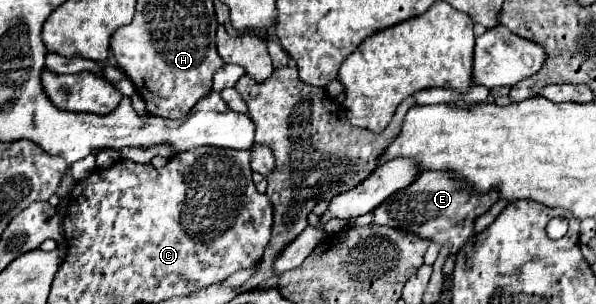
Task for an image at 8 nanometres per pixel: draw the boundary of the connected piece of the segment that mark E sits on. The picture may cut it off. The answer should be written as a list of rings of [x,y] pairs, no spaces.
[[[424,171],[412,181],[406,189],[390,195],[382,205],[372,211],[374,225],[386,225],[428,237],[440,245],[446,241],[452,243],[452,253],[456,253],[474,233],[474,221],[484,215],[498,201],[496,193],[488,195],[470,195],[450,173]]]

